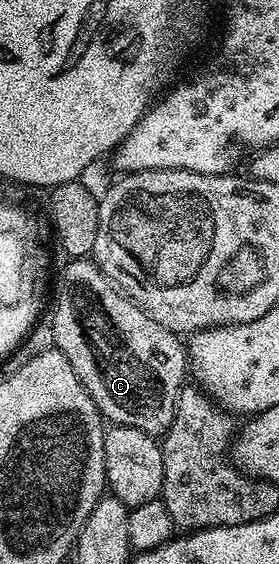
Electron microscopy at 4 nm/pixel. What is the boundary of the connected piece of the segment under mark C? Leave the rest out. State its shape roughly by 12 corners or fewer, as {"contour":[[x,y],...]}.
{"contour":[[68,261],[55,346],[108,423],[173,424],[180,335]]}

